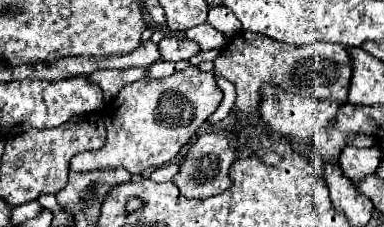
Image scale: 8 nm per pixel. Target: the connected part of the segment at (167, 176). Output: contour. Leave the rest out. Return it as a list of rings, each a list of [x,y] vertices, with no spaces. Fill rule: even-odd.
[[[170,163],[170,165],[164,165],[164,167],[156,169],[156,171],[152,171],[150,179],[158,181],[158,183],[162,183],[162,181],[170,181],[170,179],[174,177],[174,173],[178,173],[178,167],[180,167],[178,163]]]

